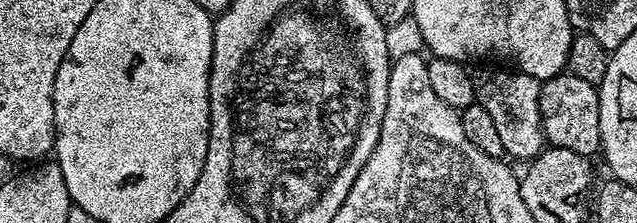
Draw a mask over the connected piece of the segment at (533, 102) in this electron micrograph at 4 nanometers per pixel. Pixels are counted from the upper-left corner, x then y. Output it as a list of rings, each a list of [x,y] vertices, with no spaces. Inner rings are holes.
[[[496,70],[476,82],[476,102],[486,108],[502,139],[505,155],[531,160],[545,149],[544,125],[540,119],[540,79],[508,70]]]

